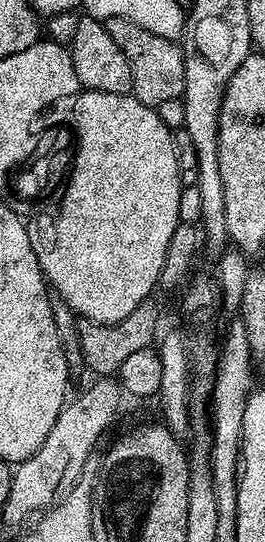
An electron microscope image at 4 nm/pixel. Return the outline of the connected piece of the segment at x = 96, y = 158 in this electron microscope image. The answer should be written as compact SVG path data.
M82 90L77 93L76 99L80 102L80 110L75 118L75 133L80 154L76 161L76 171L68 182L66 192L57 205L58 210L53 224L39 222L33 225L30 232L32 250L42 267L42 275L46 277L49 287L72 306L72 310L78 318L91 320L97 324L115 324L132 314L141 303L151 299L150 291L159 287L162 278L162 267L166 261L166 251L172 242L172 234L180 222L178 211L180 210L180 194L183 190L182 174L178 170L178 150L176 147L175 133L161 120L155 109L147 104L135 100L133 95L110 94Z

